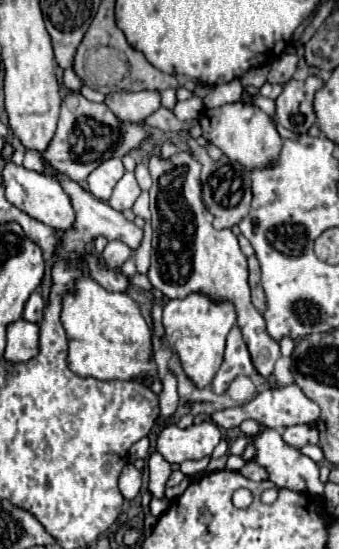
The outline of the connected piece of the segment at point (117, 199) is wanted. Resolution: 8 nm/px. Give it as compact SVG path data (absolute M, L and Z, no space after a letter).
M126 173L114 187L112 197L108 199L108 205L116 211L124 211L124 209L132 209L134 201L138 199L138 195L142 193L134 173Z

